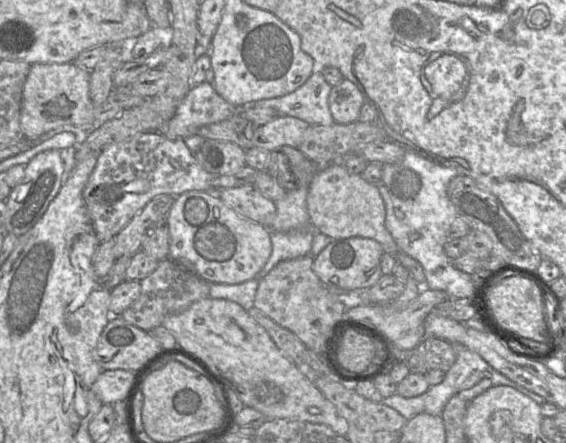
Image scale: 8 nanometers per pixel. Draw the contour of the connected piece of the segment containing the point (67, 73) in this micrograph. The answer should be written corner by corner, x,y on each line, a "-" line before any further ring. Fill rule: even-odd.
74,62
70,63
34,63
23,86
21,99
20,125
25,138
36,138
58,128
73,128
86,134
96,125
117,117
123,108
112,96
100,107
94,108
90,98
90,71

